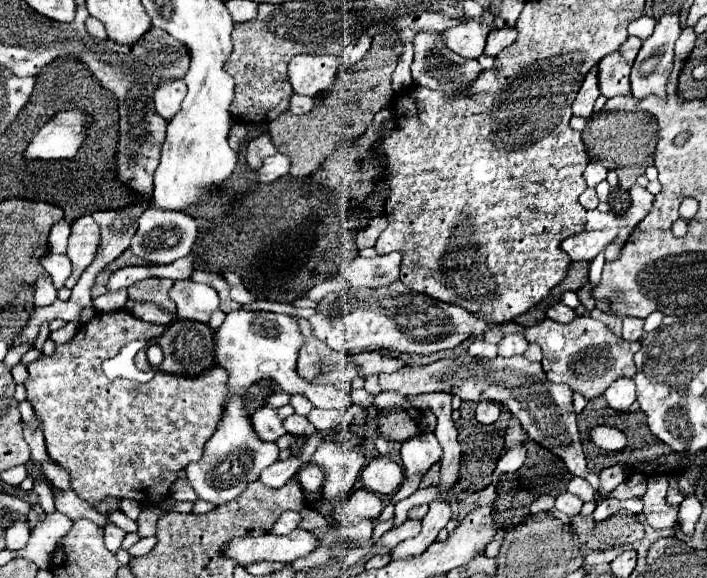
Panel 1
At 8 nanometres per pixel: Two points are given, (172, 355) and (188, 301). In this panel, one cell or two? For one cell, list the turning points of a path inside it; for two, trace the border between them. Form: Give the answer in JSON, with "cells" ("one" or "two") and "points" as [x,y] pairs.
{"cells":"two","points":[[178,318],[192,320],[195,322],[208,323]]}

